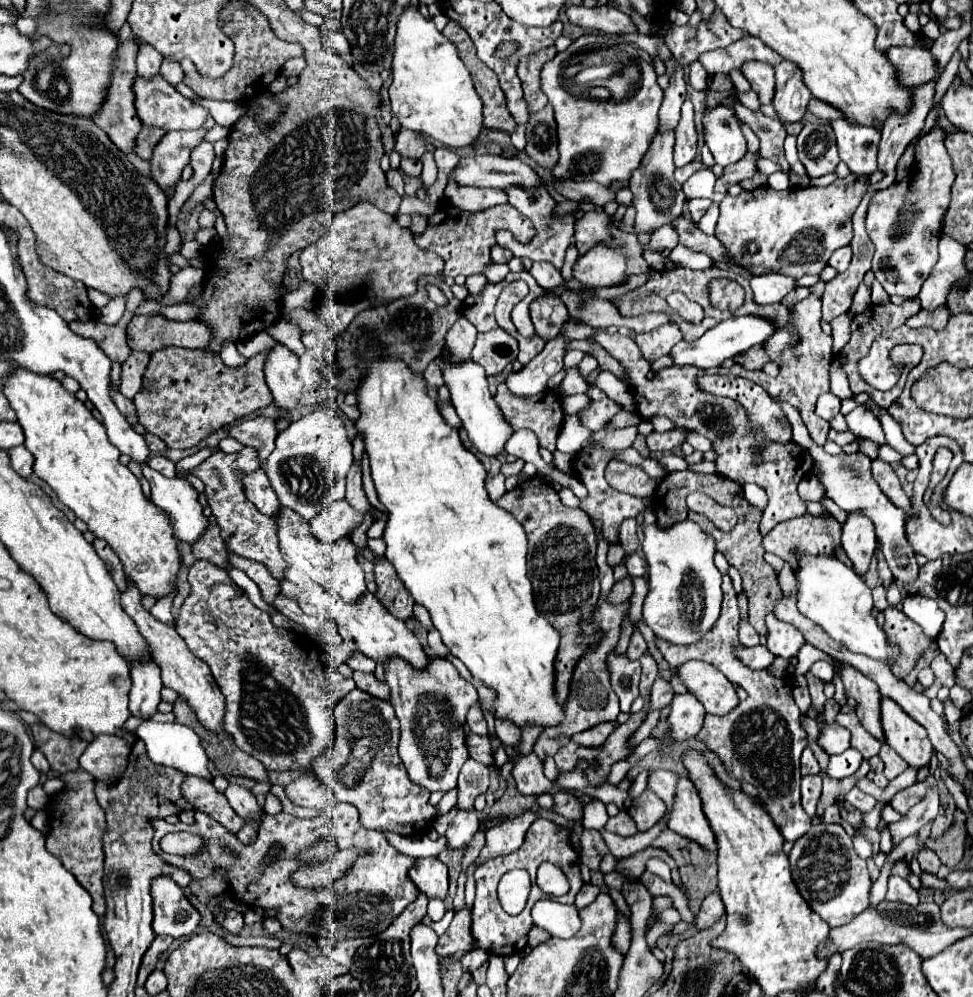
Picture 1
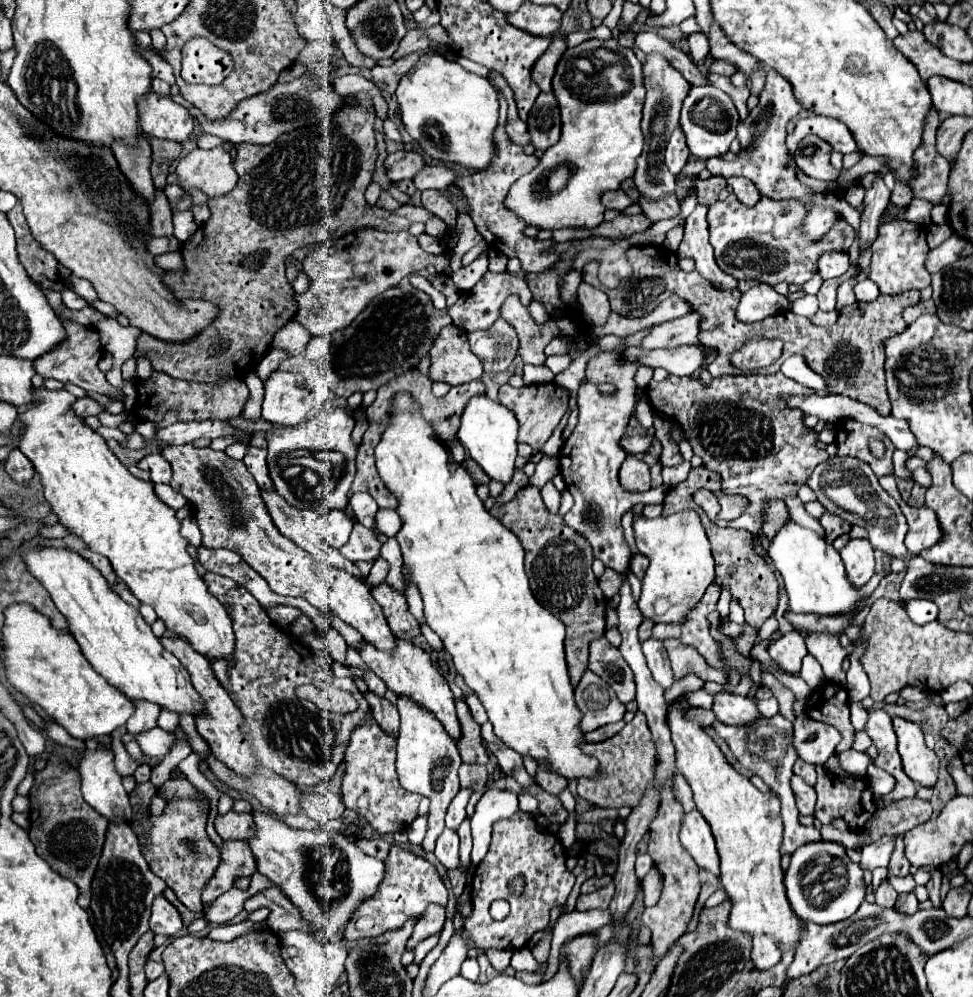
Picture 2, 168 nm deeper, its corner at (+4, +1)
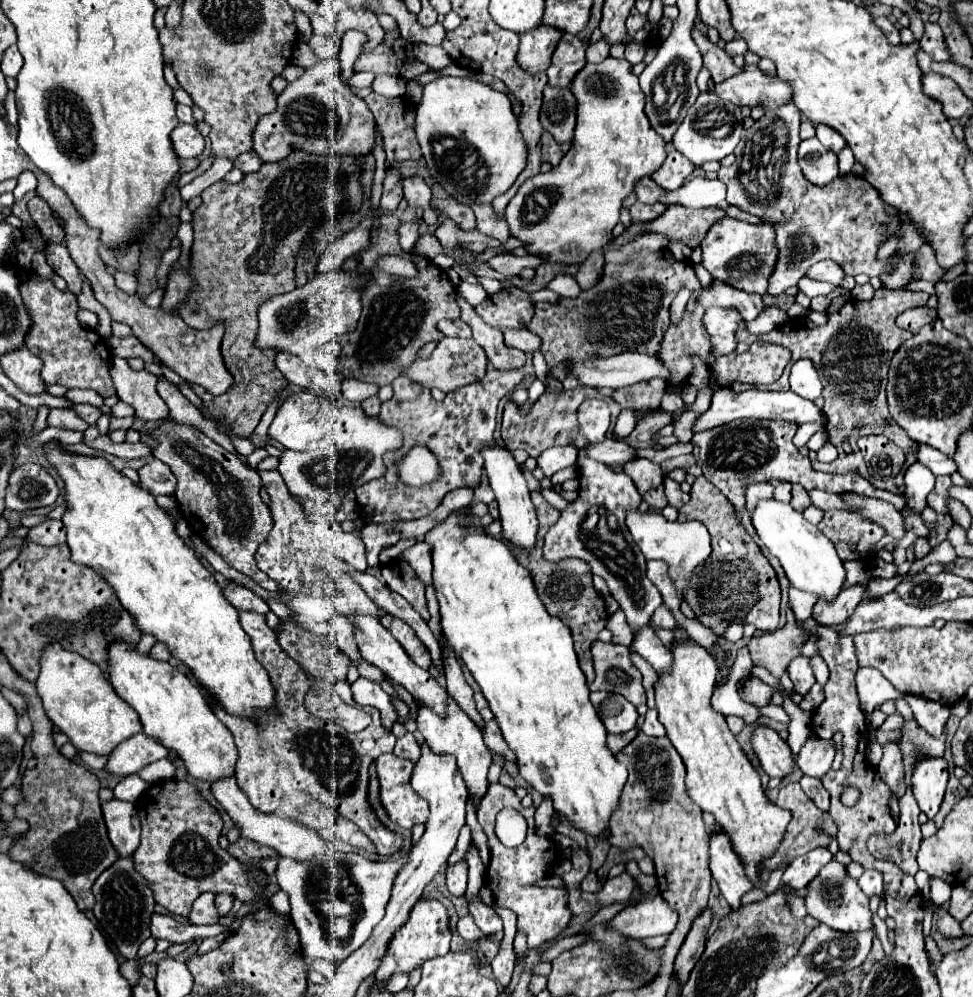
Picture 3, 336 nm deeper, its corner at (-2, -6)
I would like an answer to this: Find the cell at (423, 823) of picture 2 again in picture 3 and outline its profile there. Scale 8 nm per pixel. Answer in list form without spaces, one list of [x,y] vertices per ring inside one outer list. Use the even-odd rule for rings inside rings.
[[[334,847],[332,855],[316,857],[310,863],[298,863],[288,857],[278,857],[276,881],[282,891],[290,897],[290,919],[300,933],[302,953],[316,959],[326,959],[332,963],[342,963],[352,951],[362,947],[370,937],[374,925],[384,917],[386,903],[390,899],[392,883],[400,871],[400,867],[408,861],[408,857],[394,857],[386,861],[370,861],[358,853],[342,851],[342,847]],[[348,905],[350,909],[350,937],[338,939],[332,931],[336,907]]]

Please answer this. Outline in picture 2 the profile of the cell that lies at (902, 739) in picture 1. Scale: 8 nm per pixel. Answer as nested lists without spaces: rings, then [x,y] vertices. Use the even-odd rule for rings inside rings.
[[[892,718],[892,724],[898,736],[898,752],[902,756],[904,772],[922,786],[934,786],[940,762],[938,756],[926,746],[920,726],[904,718]]]

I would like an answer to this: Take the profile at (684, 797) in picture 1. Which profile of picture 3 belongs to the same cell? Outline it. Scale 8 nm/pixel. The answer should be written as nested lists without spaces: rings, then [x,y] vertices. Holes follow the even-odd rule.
[[[712,833],[710,871],[732,909],[740,907],[742,895],[756,887],[748,879],[744,865],[740,863],[740,857],[736,855],[736,851],[732,851],[732,843],[728,843],[728,837],[724,833]]]

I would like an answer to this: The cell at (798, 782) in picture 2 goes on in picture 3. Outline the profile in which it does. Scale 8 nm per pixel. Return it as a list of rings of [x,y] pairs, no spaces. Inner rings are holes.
[[[788,783],[788,785],[782,785],[780,787],[780,793],[778,793],[778,799],[774,801],[778,807],[782,809],[788,809],[792,813],[792,819],[790,819],[790,825],[786,829],[786,835],[780,843],[780,849],[776,851],[776,855],[772,855],[772,859],[764,859],[764,867],[768,871],[774,871],[778,869],[780,865],[788,865],[792,863],[794,857],[800,857],[800,855],[806,855],[808,851],[816,849],[816,847],[828,847],[830,841],[836,837],[836,823],[832,821],[832,817],[824,811],[820,811],[812,799],[808,799],[800,787],[800,783]]]

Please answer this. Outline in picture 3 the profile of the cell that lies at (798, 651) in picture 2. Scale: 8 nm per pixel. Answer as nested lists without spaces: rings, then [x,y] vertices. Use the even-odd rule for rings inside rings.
[[[794,657],[788,665],[788,675],[794,683],[794,693],[800,693],[800,695],[806,695],[810,687],[816,683],[808,657]]]

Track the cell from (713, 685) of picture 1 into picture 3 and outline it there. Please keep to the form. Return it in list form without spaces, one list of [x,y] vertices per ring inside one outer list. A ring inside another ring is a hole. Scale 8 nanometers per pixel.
[[[758,727],[752,735],[752,747],[760,759],[762,769],[772,777],[788,777],[794,771],[794,757],[788,743],[772,729]]]

